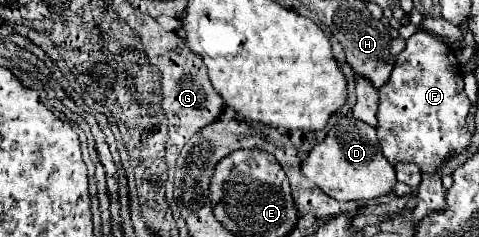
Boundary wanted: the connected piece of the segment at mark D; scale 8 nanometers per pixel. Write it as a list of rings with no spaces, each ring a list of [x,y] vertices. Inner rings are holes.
[[[353,116],[341,118],[335,126],[331,126],[327,138],[319,142],[301,164],[301,172],[325,194],[341,202],[387,196],[389,192],[393,192],[393,186],[397,182],[395,168],[385,160],[385,156],[381,156],[375,128]]]

